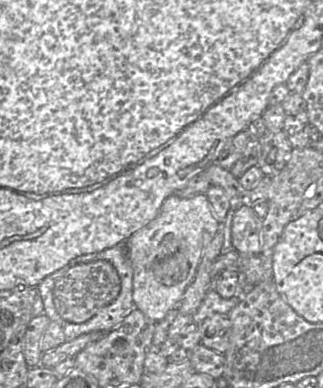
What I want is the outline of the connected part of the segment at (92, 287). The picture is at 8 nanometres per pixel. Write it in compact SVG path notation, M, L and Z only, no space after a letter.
M99 260L71 267L54 286L54 306L58 314L70 323L84 323L119 295L121 282L117 270L108 261Z

